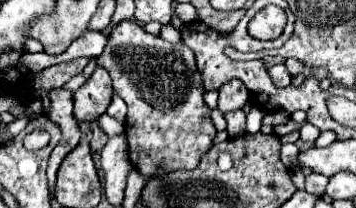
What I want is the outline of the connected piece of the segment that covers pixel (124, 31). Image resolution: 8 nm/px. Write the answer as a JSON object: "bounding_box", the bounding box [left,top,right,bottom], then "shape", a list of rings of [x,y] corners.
{"bounding_box":[96,21,216,177],"shape":[[[122,21],[116,27],[112,27],[108,45],[104,51],[96,57],[96,63],[104,67],[114,83],[114,89],[118,95],[126,101],[128,113],[126,113],[126,139],[128,139],[128,151],[132,165],[144,175],[150,177],[156,173],[156,169],[162,171],[176,171],[176,169],[194,169],[202,155],[212,147],[212,139],[216,135],[216,129],[210,119],[210,107],[204,103],[204,85],[202,77],[196,69],[196,59],[190,47],[178,43],[166,43],[160,37],[154,37],[144,31],[142,25],[134,21]]]}

